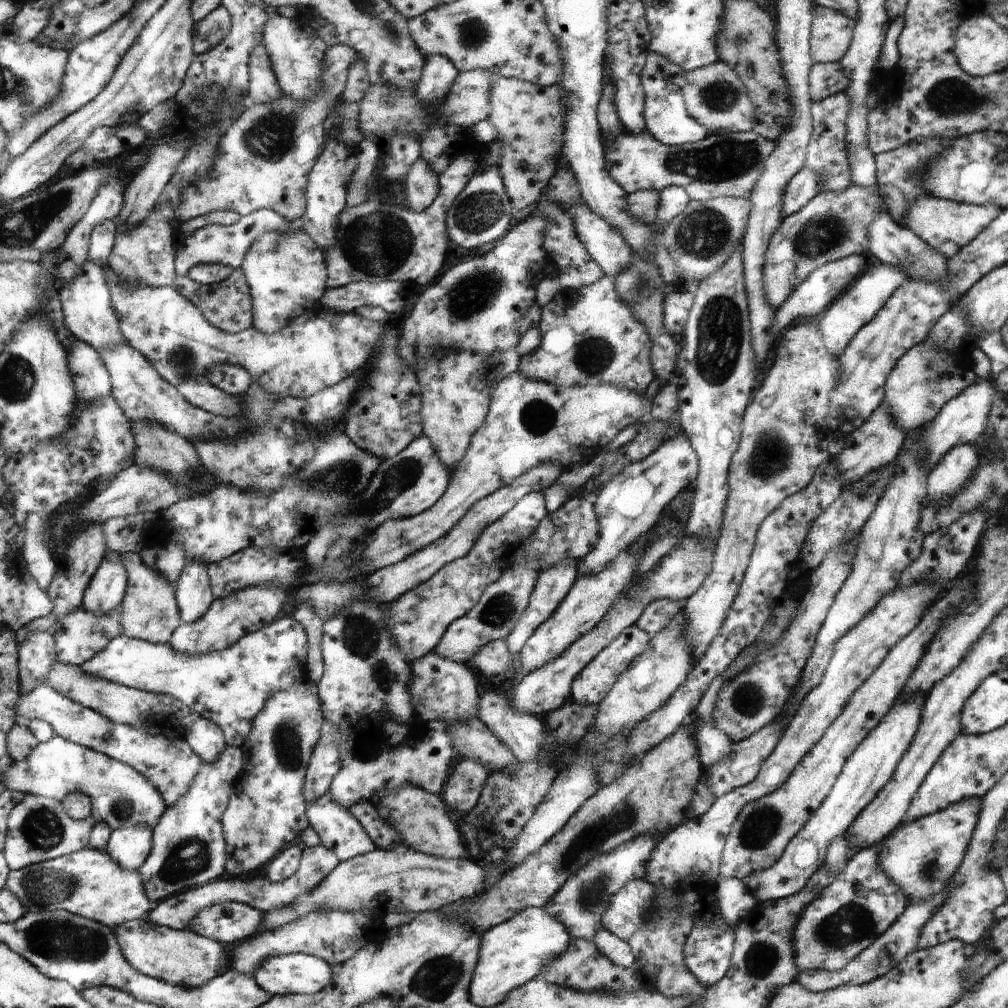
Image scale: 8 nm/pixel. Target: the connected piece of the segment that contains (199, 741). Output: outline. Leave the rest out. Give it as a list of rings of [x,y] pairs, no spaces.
[[[198,718],[190,726],[192,728],[190,728],[187,738],[188,742],[192,744],[192,748],[196,748],[196,752],[200,752],[200,756],[204,756],[206,764],[216,762],[220,758],[220,754],[226,750],[224,730],[208,718]]]

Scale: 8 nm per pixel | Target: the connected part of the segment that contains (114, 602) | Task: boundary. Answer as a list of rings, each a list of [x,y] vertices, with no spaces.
[[[113,552],[107,555],[85,598],[84,607],[96,614],[108,614],[121,608],[128,587],[128,571],[122,560],[116,560]]]

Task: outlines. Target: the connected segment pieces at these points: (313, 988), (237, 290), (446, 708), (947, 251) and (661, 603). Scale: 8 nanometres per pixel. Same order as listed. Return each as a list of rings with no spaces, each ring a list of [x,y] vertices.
[[[304,953],[272,956],[254,972],[254,980],[272,997],[316,994],[332,982],[331,965]]]
[[[244,268],[235,269],[234,274],[228,280],[212,286],[196,282],[190,276],[180,275],[173,287],[179,289],[184,296],[190,298],[200,310],[203,310],[204,316],[207,316],[212,324],[224,329],[227,333],[243,333],[252,327],[252,296],[250,296],[248,276]]]
[[[435,650],[430,654],[423,656],[422,659],[415,660],[411,664],[412,676],[414,682],[411,683],[412,704],[414,705],[415,713],[413,719],[420,721],[444,721],[446,724],[466,724],[468,720],[478,719],[480,712],[480,697],[476,691],[475,672],[467,665],[467,663],[457,663],[453,660],[448,660],[447,657],[440,656]]]
[[[927,194],[911,203],[910,210],[905,216],[902,216],[902,220],[897,224],[912,230],[918,238],[922,238],[936,252],[951,257],[958,255],[964,246],[970,244],[998,216],[1000,211],[1001,209],[994,204],[976,206],[967,202],[949,201]]]
[[[652,600],[648,603],[646,610],[640,616],[638,622],[635,623],[638,628],[645,630],[650,635],[655,635],[664,630],[670,620],[683,610],[683,602],[674,602],[674,600]]]

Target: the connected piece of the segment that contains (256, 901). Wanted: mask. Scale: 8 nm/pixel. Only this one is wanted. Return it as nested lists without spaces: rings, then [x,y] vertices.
[[[324,845],[305,847],[301,851],[299,868],[294,876],[290,876],[284,882],[272,882],[263,874],[257,874],[252,878],[224,878],[215,880],[201,887],[195,887],[183,893],[170,896],[151,912],[150,919],[156,924],[165,927],[174,927],[178,930],[192,929],[196,920],[208,908],[214,904],[224,904],[224,902],[242,902],[251,905],[252,908],[259,909],[260,912],[275,911],[276,908],[290,906],[301,896],[314,891],[330,872],[334,871],[340,864],[338,854]]]

